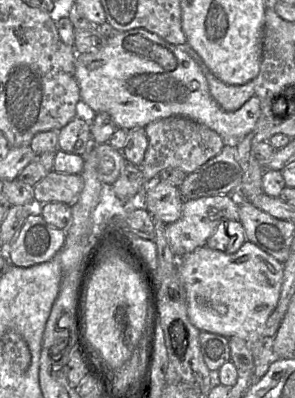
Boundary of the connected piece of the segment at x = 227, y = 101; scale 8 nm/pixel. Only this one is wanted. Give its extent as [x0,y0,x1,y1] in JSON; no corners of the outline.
[201,65,255,111]

